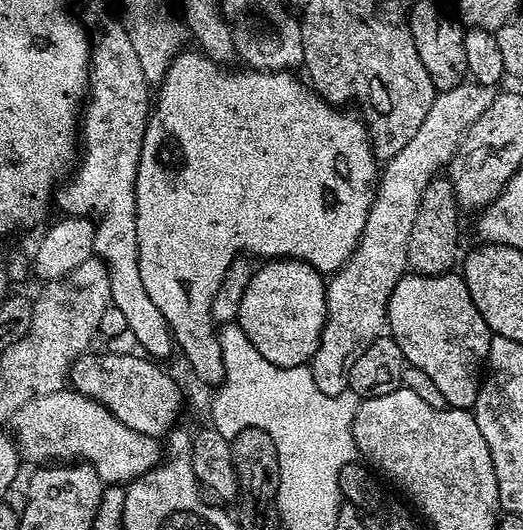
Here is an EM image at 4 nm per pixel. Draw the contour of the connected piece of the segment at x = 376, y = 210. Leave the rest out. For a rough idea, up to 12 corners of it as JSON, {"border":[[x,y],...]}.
{"border":[[441,89],[385,161],[358,245],[324,288],[326,394],[387,331],[424,190],[496,92]]}

